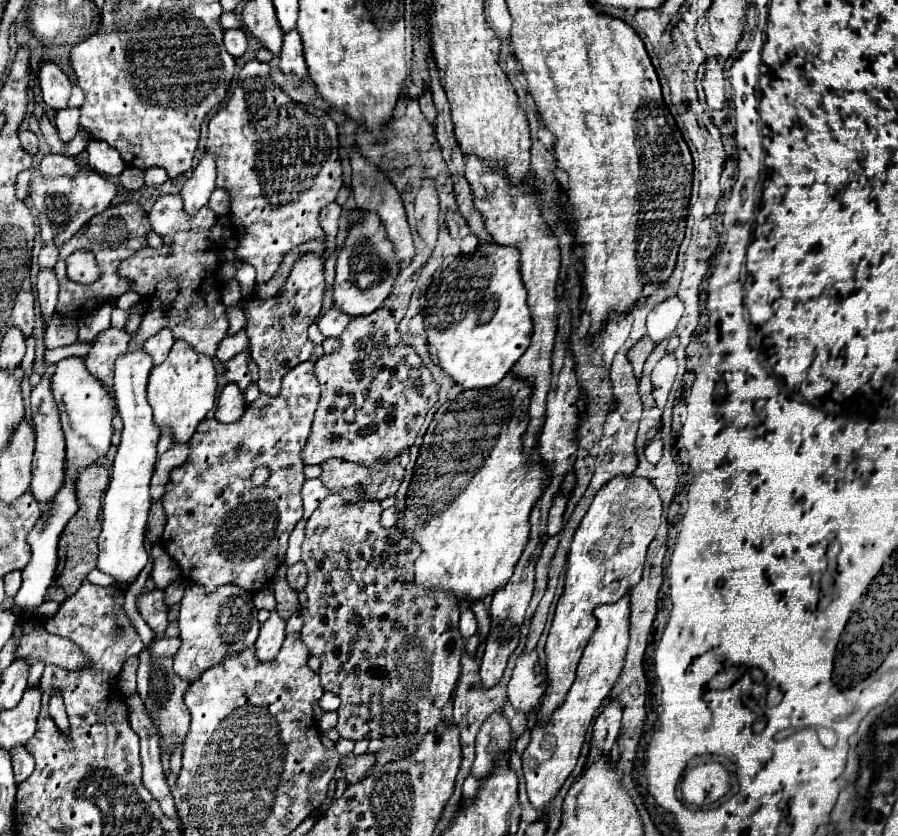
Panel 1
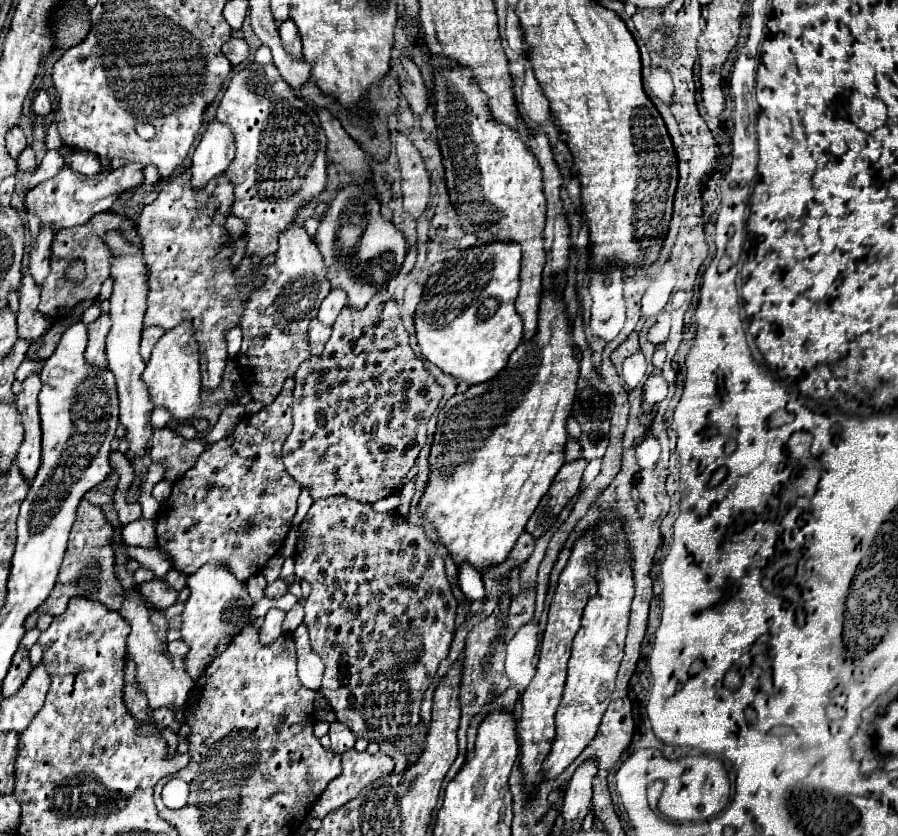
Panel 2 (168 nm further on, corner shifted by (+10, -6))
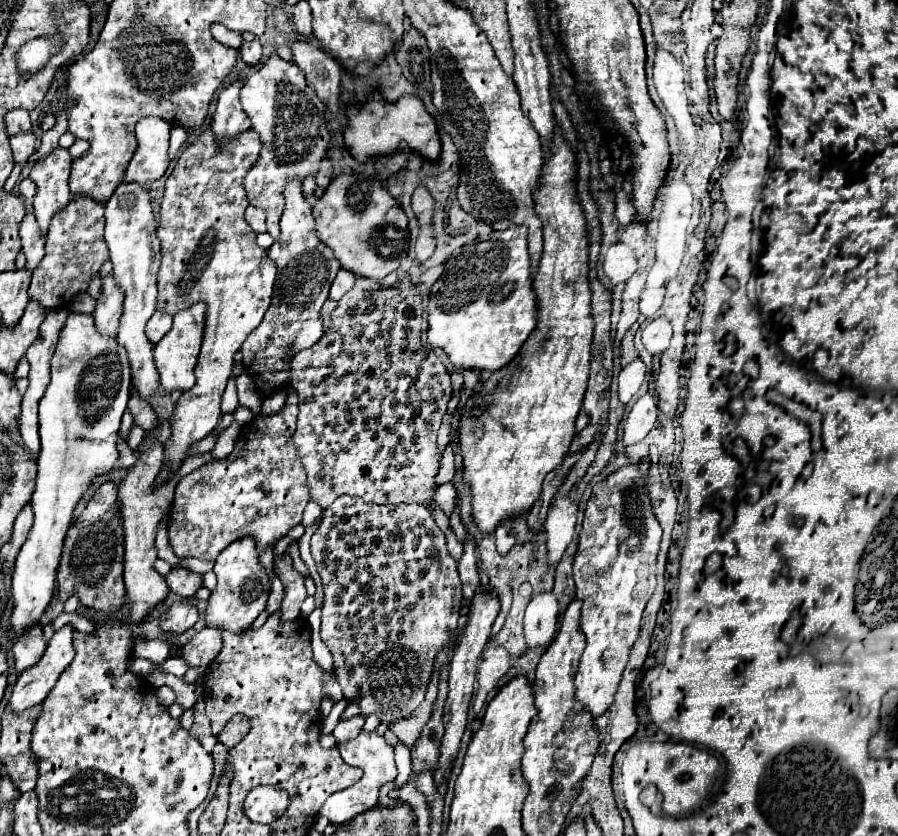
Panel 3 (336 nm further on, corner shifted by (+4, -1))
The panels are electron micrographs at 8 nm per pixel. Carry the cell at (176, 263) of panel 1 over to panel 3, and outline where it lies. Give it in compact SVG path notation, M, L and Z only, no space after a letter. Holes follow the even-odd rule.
M206 128L196 142L188 144L182 150L170 178L166 180L166 192L164 192L158 230L156 230L158 240L162 244L156 310L166 314L176 314L196 302L206 302L208 314L206 314L204 342L196 364L196 384L194 388L182 392L178 404L174 406L174 412L170 416L172 434L164 444L164 462L162 462L162 470L166 470L168 474L160 474L160 478L156 478L154 482L154 488L160 488L162 484L170 482L172 476L180 470L182 462L190 456L192 444L200 442L210 432L214 432L220 418L220 400L234 366L234 354L240 350L246 336L262 322L262 316L268 310L272 300L276 264L268 258L268 252L256 244L256 232L244 220L248 198L242 186L242 180L246 172L256 164L260 150L262 150L262 140L252 128L238 134L236 138L224 140L224 144L216 142L214 132Z

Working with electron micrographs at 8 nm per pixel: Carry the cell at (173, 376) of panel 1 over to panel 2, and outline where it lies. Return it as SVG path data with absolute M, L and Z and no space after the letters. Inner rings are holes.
M182 323L176 329L166 331L162 335L162 339L156 343L150 355L150 361L146 363L142 381L148 387L152 405L168 409L176 421L186 421L202 409L202 397L200 397L202 375L200 375L200 361L198 361L198 343L188 323Z

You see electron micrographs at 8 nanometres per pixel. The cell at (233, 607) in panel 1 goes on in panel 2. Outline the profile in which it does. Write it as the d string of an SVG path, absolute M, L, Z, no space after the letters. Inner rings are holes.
M216 563L204 565L194 575L188 575L186 587L190 589L190 597L184 603L180 635L182 641L188 645L188 653L184 657L188 675L192 677L192 681L196 681L200 673L208 667L212 657L216 655L218 643L226 637L238 635L246 627L254 603L252 599L248 599L246 585L236 581L232 573L224 569L224 565L216 565Z

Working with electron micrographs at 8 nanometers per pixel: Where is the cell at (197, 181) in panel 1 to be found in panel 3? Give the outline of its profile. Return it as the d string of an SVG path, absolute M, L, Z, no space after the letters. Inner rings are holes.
M238 78L220 92L216 114L212 118L212 130L218 140L234 138L250 128L250 118L246 116L240 104L242 86L244 86L244 78Z

